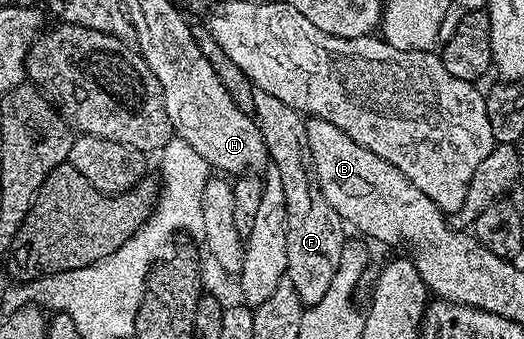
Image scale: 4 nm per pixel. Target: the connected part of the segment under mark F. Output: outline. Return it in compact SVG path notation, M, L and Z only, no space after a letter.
M257 91L254 98L254 119L266 142L271 167L278 170L278 178L282 178L282 190L286 194L286 279L294 286L294 290L298 290L300 301L305 306L311 306L322 302L326 290L330 290L330 281L334 278L334 270L338 270L338 258L342 258L342 250L346 243L346 224L336 213L334 206L326 202L316 181L314 162L310 158L310 138L306 138L308 125L305 117L286 106L286 102L274 98L274 94Z

